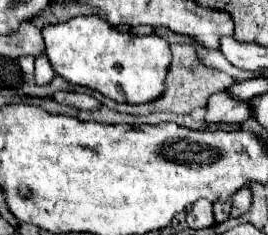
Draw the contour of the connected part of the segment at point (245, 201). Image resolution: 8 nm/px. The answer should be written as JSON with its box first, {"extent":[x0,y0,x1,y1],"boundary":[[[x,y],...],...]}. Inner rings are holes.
{"extent":[232,187,252,217],"boundary":[[[248,187],[234,193],[234,197],[232,197],[232,217],[244,215],[250,209],[250,203],[252,203],[252,193],[250,193]]]}

